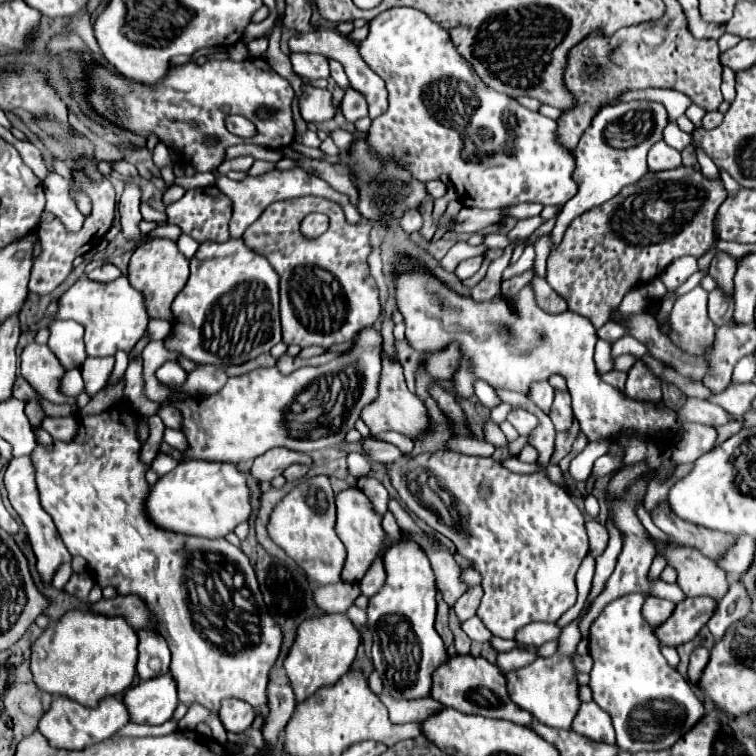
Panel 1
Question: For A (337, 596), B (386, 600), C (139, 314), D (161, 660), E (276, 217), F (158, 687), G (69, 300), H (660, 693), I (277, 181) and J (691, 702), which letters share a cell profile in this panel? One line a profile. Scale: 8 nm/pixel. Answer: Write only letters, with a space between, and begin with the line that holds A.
A
B
C G
D
E
F
H J
I

